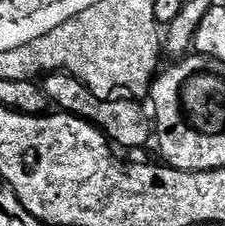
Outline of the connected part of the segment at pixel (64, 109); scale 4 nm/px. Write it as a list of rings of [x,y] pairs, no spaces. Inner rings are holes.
[[[64,71],[46,73],[40,82],[41,90],[47,95],[50,106],[56,107],[62,113],[73,113],[91,121],[116,146],[135,149],[143,146],[153,135],[153,125],[141,109],[138,102],[131,100],[99,100],[95,91],[91,91],[78,77]]]

